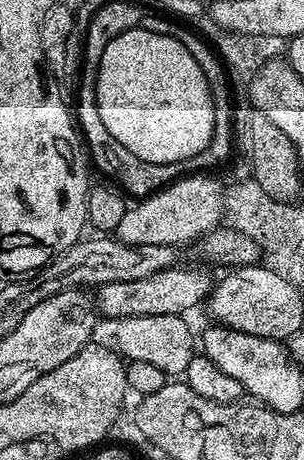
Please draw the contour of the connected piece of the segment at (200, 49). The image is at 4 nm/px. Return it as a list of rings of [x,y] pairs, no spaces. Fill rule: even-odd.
[[[191,29],[185,35],[184,45],[188,51],[195,57],[195,61],[201,59],[199,69],[203,69],[203,73],[207,77],[210,88],[215,92],[213,97],[213,109],[217,113],[217,122],[215,124],[215,138],[209,142],[207,149],[203,149],[203,153],[199,153],[190,159],[184,159],[178,163],[153,163],[150,159],[140,159],[135,157],[135,153],[131,153],[131,149],[119,145],[119,141],[115,141],[107,129],[103,125],[103,121],[99,117],[99,105],[97,104],[97,89],[93,85],[82,85],[77,91],[77,107],[75,103],[75,123],[79,128],[79,134],[83,140],[84,146],[87,148],[88,158],[91,160],[92,166],[97,167],[106,175],[106,180],[112,181],[126,196],[144,197],[154,195],[157,191],[161,191],[164,187],[168,187],[170,183],[174,183],[177,179],[183,179],[187,175],[194,173],[209,173],[214,169],[221,169],[225,162],[233,155],[233,103],[229,100],[229,79],[225,76],[227,67],[222,62],[221,55],[211,46],[208,47],[198,36],[196,30]]]

